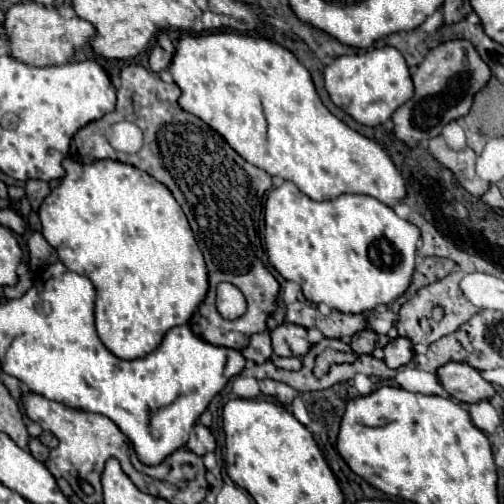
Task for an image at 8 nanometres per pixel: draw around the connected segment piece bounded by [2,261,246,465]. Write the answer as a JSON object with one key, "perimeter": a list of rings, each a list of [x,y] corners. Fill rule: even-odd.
{"perimeter":[[[62,261],[52,263],[26,295],[6,301],[6,305],[30,305],[28,311],[34,311],[34,319],[28,331],[14,337],[2,369],[26,383],[30,391],[52,401],[106,415],[128,439],[132,439],[142,463],[158,465],[172,451],[186,444],[200,413],[206,411],[212,397],[234,375],[242,373],[246,359],[236,349],[206,345],[206,341],[198,339],[188,325],[172,327],[158,349],[146,357],[132,361],[118,359],[96,335],[94,299],[96,291],[88,277],[68,271]],[[186,345],[198,349],[190,355],[190,349],[188,353],[184,351]],[[172,373],[182,377],[178,385],[170,385],[168,375]],[[170,403],[172,407],[168,407]],[[162,407],[164,411],[158,411]]]}

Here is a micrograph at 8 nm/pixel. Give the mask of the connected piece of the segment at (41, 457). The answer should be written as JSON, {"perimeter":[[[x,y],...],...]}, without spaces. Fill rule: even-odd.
{"perimeter":[[[30,439],[30,445],[28,445],[28,447],[30,447],[30,453],[32,453],[38,461],[44,463],[44,461],[48,459],[48,447],[44,447],[38,439]]]}

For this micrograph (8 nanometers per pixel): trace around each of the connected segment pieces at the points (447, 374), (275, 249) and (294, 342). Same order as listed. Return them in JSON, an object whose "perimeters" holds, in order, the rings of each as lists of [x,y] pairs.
{"perimeters":[[[[450,361],[438,367],[438,381],[444,387],[444,391],[456,401],[474,403],[474,401],[490,399],[494,395],[492,385],[482,379],[480,371],[466,363]]],[[[284,181],[278,189],[270,189],[264,221],[268,261],[276,265],[274,269],[284,279],[296,281],[310,303],[326,303],[342,313],[362,313],[376,305],[392,303],[410,287],[420,229],[410,221],[400,219],[388,205],[374,197],[344,193],[330,201],[314,201],[292,181]]],[[[282,323],[270,331],[274,353],[280,357],[302,357],[310,343],[306,339],[306,329],[292,323]]]]}

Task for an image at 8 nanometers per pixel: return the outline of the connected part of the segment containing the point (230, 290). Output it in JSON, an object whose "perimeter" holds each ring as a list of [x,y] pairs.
{"perimeter":[[[223,282],[218,285],[216,294],[216,308],[224,319],[234,320],[246,312],[246,299],[236,286]]]}

